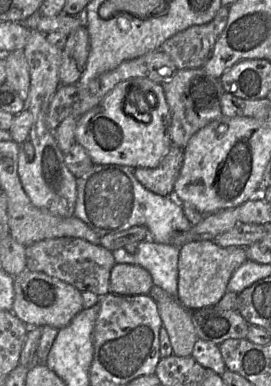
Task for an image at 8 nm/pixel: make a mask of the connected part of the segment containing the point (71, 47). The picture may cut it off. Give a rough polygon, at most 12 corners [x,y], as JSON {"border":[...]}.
{"border":[[85,25],[61,53],[61,85],[77,84],[90,53]]}

